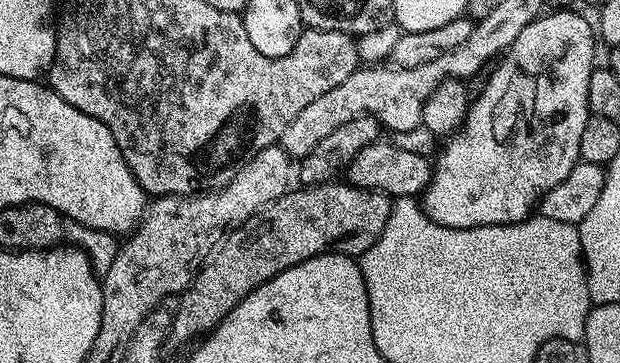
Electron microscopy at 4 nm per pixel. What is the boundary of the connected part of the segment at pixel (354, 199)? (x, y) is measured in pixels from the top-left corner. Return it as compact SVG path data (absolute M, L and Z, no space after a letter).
M349 183L340 184L293 188L283 193L274 204L267 205L263 213L253 217L245 225L231 230L219 248L196 272L190 287L179 294L174 323L168 332L169 342L173 346L184 345L191 337L199 338L207 331L215 329L234 306L242 303L246 295L250 295L250 291L306 259L316 257L319 253L341 253L359 259L367 249L374 247L374 243L386 227L386 219L390 219L393 198L378 190L360 189Z

